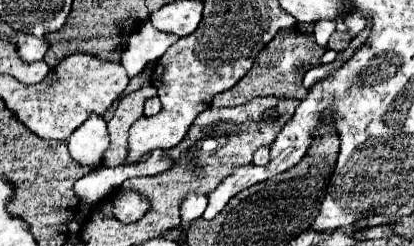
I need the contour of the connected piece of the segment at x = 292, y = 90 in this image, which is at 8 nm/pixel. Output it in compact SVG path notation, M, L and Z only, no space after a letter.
M298 29L294 31L280 31L260 55L256 55L256 63L252 69L228 91L214 97L212 107L236 107L252 101L254 97L292 97L292 99L304 99L308 95L308 89L302 87L302 75L300 69L304 67L320 67L320 57L324 55L324 47L320 47L314 41L314 35L302 33Z

